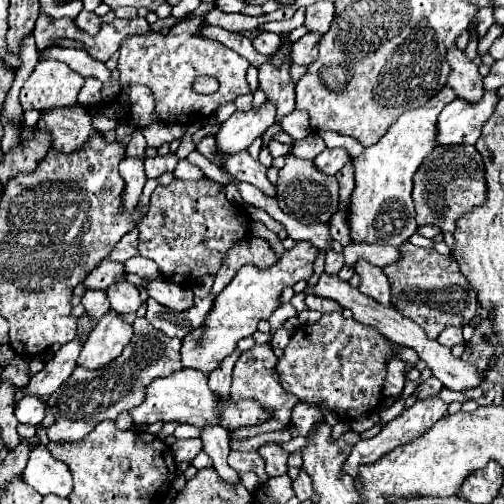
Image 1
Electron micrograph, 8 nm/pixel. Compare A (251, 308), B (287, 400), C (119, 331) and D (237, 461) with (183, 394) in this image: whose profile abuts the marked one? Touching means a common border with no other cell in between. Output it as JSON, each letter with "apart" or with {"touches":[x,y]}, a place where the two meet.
{"A":{"touches":[196,369]},"B":{"touches":[259,404]},"C":"apart","D":"apart"}

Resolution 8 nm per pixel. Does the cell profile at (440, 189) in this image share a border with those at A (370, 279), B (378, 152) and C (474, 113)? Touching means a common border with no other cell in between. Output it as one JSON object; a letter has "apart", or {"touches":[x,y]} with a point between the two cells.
{"A":"apart","B":{"touches":[413,185]},"C":{"touches":[446,145]}}

